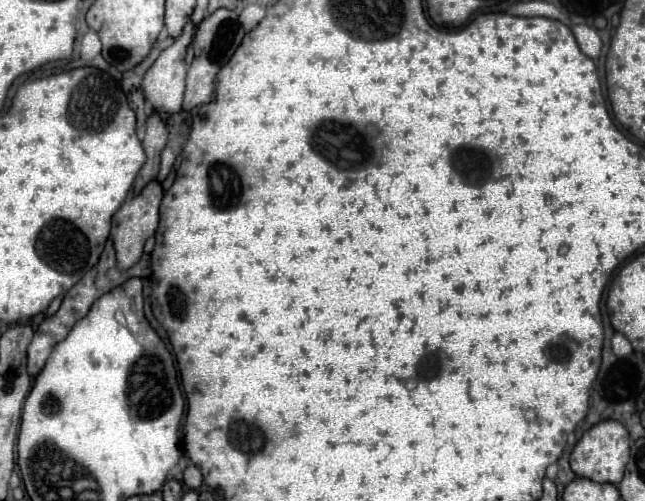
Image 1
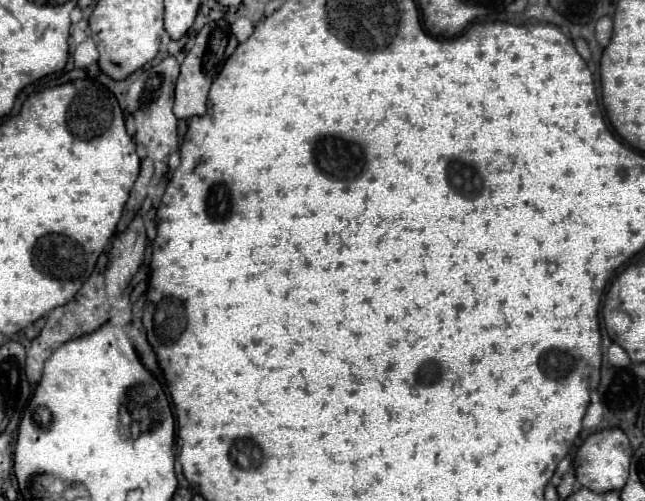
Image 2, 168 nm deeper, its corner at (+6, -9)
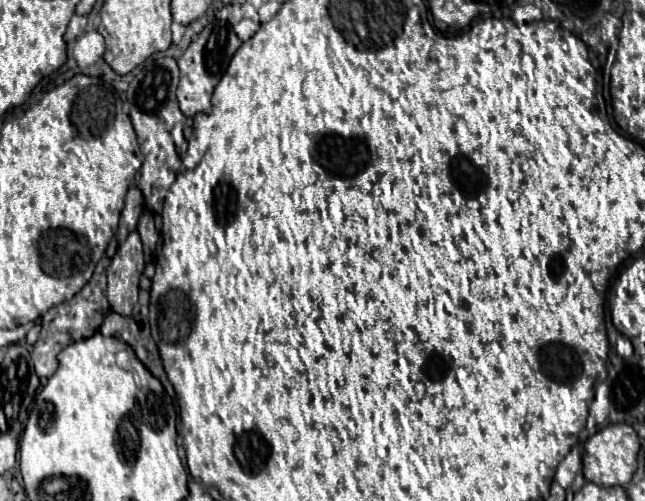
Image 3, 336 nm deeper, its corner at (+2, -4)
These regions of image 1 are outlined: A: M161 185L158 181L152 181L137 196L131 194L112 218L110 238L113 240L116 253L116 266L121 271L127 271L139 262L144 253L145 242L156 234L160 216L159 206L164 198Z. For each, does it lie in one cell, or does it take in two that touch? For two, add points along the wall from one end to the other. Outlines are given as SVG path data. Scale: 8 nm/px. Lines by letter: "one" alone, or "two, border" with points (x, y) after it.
A: one

